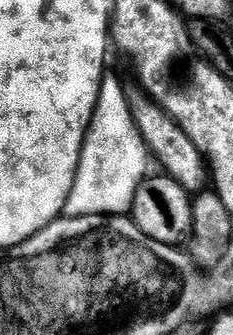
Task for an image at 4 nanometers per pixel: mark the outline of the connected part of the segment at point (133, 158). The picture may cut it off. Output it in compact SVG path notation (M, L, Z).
M105 71L94 114L84 135L77 168L77 183L90 184L96 188L92 192L90 204L83 206L83 212L125 215L131 209L137 190L145 183L148 160L150 162L150 152L131 116L123 83L120 84L112 71Z

